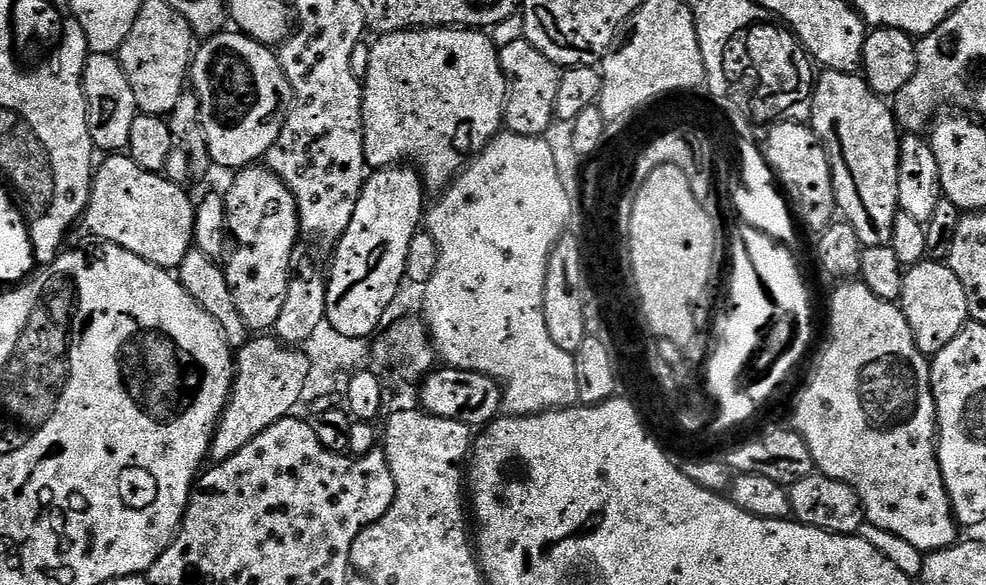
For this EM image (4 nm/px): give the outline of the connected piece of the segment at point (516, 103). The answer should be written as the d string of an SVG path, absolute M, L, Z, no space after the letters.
M523 38L510 41L505 48L499 49L499 54L500 68L508 79L510 89L510 99L504 106L504 124L507 131L514 136L543 137L544 131L556 120L558 82L562 71L560 65L550 62L550 58L542 54L542 50Z

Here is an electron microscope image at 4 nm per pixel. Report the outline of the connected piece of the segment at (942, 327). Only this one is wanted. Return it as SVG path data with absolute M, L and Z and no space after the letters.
M927 258L905 271L898 306L904 311L918 350L929 358L936 356L942 346L954 342L954 338L958 338L958 334L970 320L966 290L962 290L958 274L954 274L954 270L950 270L947 263Z

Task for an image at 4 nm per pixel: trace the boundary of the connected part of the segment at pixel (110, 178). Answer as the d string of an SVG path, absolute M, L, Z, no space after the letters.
M112 154L104 165L95 169L92 178L92 192L86 198L86 217L88 228L97 236L97 241L122 246L130 254L138 254L156 268L179 269L186 254L194 248L194 222L196 221L196 204L184 193L179 184L170 182L167 176L158 172L142 170L127 154Z

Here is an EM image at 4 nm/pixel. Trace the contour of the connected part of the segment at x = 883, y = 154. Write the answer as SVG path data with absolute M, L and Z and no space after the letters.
M821 71L814 84L810 101L810 127L828 152L832 167L832 185L837 205L842 206L843 219L854 226L864 248L886 248L894 234L894 218L900 211L898 202L898 166L900 165L901 133L893 109L883 96L876 95L863 75L850 72Z

